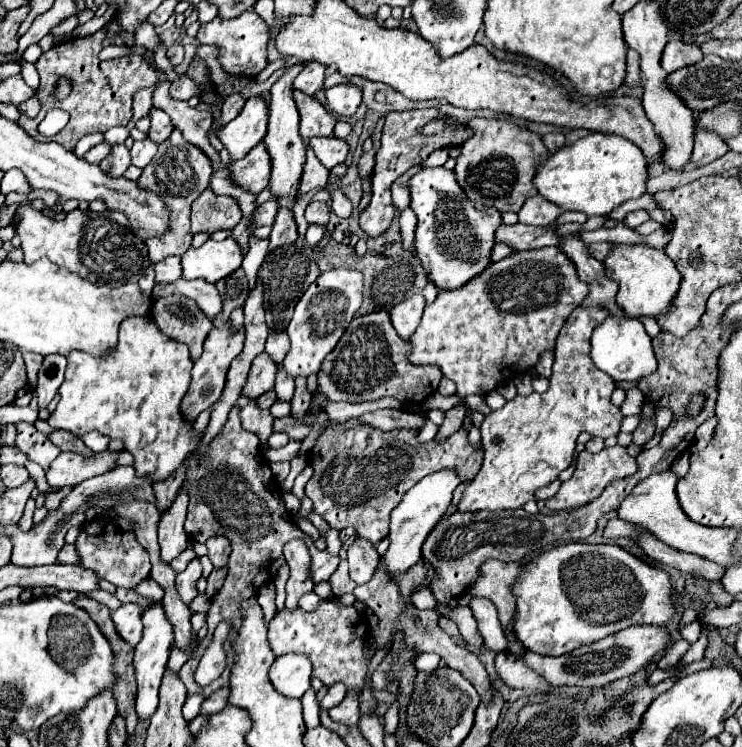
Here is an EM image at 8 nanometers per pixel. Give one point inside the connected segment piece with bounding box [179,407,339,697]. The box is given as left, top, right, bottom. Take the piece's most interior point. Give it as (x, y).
(232, 491)

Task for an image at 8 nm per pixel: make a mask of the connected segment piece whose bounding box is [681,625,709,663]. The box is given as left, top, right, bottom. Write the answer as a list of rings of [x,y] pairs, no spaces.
[[[703,625],[703,627],[701,627],[701,637],[699,637],[699,641],[691,645],[691,649],[683,655],[683,661],[681,661],[681,663],[701,661],[701,659],[703,659],[703,653],[705,653],[705,647],[707,647],[707,637],[709,637],[709,625]]]

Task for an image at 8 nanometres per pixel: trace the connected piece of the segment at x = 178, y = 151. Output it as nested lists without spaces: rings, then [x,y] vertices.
[[[173,129],[173,133],[163,143],[159,143],[155,157],[143,169],[143,173],[137,181],[139,187],[143,187],[145,191],[155,191],[155,195],[159,195],[163,199],[163,203],[167,203],[167,209],[171,211],[171,231],[167,231],[167,235],[147,241],[149,257],[153,263],[163,261],[169,255],[183,255],[187,251],[191,237],[193,237],[190,231],[191,203],[209,185],[211,171],[213,171],[211,161],[199,151],[199,147],[187,143],[179,129]]]

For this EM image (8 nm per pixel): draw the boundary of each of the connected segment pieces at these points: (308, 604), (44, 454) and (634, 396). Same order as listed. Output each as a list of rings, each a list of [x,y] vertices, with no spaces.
[[[311,591],[311,593],[307,593],[307,595],[303,595],[303,597],[299,599],[299,607],[301,607],[303,611],[315,611],[321,601],[323,601],[323,599],[321,599],[317,593]]]
[[[17,423],[17,447],[35,463],[39,463],[45,471],[61,453],[59,447],[51,445],[47,435],[39,433],[31,423]]]
[[[639,387],[629,389],[629,391],[627,391],[627,397],[625,397],[623,405],[621,405],[621,413],[623,413],[623,415],[639,415],[639,407],[641,407],[643,399],[645,399],[645,397],[643,397],[643,393],[641,393]]]

